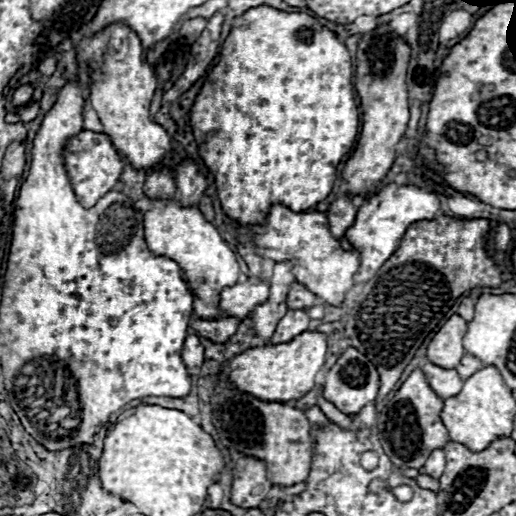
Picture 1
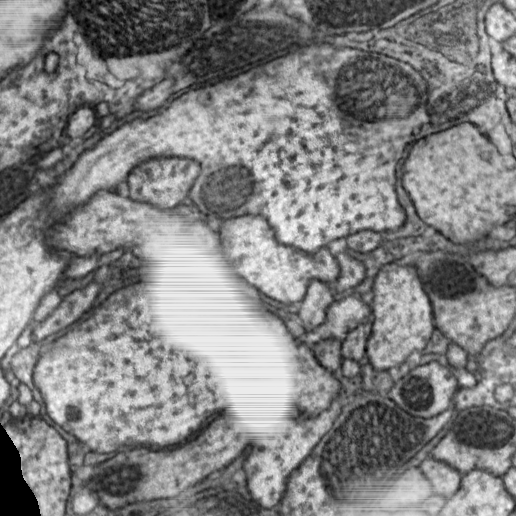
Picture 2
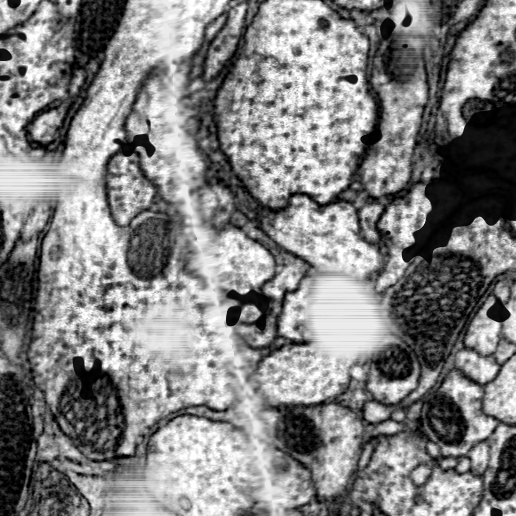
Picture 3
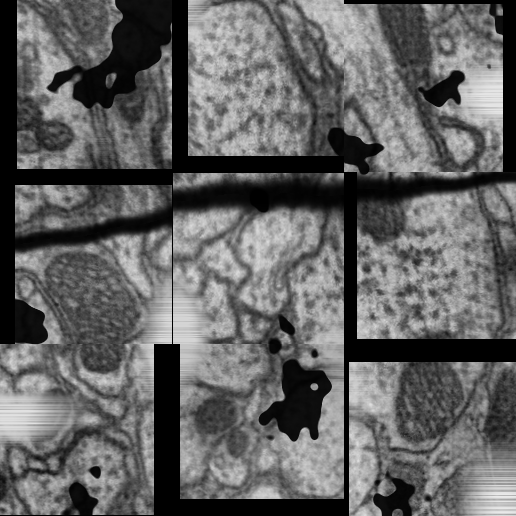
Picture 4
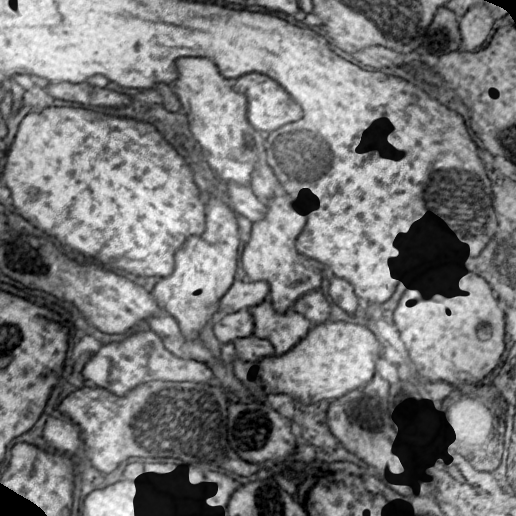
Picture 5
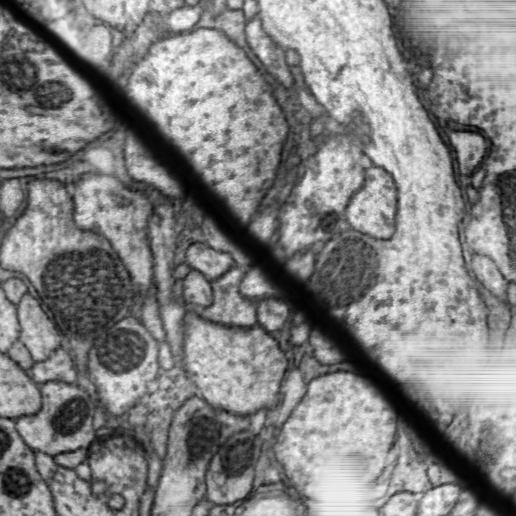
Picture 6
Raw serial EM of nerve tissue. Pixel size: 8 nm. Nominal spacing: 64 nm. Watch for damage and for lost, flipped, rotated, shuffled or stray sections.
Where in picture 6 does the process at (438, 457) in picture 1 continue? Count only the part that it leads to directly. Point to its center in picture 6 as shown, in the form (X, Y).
(45, 465)

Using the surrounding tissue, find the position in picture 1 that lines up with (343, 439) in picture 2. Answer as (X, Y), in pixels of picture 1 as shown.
(383, 293)

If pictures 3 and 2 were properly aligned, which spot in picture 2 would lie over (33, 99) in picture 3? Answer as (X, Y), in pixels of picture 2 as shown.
(55, 116)

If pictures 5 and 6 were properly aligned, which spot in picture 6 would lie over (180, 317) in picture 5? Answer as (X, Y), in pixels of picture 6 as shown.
(182, 211)

